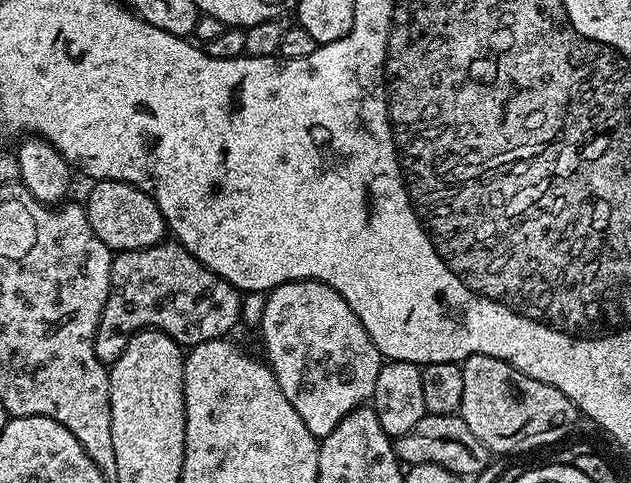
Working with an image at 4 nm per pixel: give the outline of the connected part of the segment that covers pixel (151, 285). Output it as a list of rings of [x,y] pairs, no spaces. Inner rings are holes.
[[[175,240],[159,242],[157,246],[141,250],[121,250],[113,257],[110,272],[110,292],[104,305],[104,315],[94,336],[94,352],[98,360],[105,364],[117,362],[126,348],[126,344],[139,330],[160,330],[166,336],[179,342],[181,347],[191,348],[206,340],[214,340],[231,335],[236,322],[241,321],[241,291],[222,280],[210,268],[206,268],[198,259]]]

